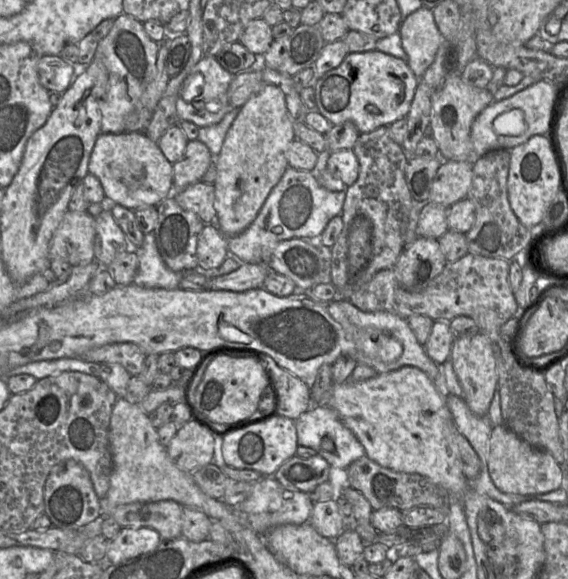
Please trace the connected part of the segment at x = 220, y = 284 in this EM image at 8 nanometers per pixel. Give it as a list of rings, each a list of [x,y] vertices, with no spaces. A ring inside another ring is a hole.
[[[242,263],[241,266],[226,275],[211,278],[211,290],[245,292],[263,288],[270,270],[265,264]]]

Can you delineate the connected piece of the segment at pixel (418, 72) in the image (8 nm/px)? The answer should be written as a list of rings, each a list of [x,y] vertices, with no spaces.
[[[425,6],[411,13],[405,18],[400,27],[402,47],[407,53],[407,63],[414,74],[420,79],[428,67],[434,62],[438,49],[444,37],[439,31],[434,19],[432,9]]]

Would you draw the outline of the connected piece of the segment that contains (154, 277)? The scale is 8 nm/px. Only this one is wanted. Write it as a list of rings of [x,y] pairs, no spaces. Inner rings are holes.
[[[153,232],[144,236],[143,244],[135,251],[139,266],[133,283],[150,289],[176,289],[186,276],[184,271],[172,271],[162,260]]]

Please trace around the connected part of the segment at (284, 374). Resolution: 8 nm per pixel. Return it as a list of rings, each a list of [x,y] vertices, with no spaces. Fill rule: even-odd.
[[[262,355],[263,366],[272,377],[277,397],[278,414],[296,420],[311,404],[309,383],[279,366],[271,357]]]

